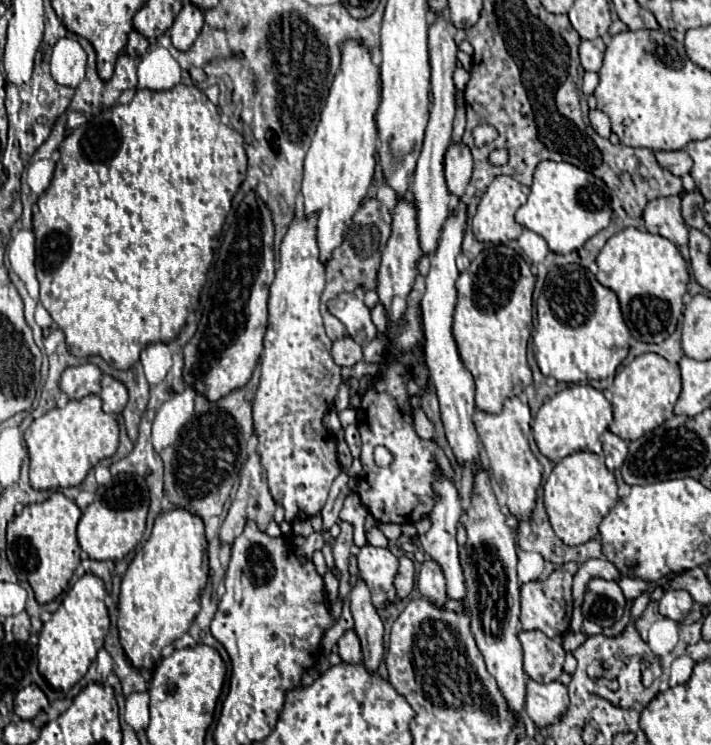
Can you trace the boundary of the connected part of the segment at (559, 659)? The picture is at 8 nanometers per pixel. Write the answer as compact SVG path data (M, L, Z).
M519 631L517 637L523 645L523 667L529 679L539 683L557 681L565 661L563 645L541 631Z

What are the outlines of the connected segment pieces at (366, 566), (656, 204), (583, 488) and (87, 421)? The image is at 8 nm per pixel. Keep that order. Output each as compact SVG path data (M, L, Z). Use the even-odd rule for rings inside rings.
M365 545L361 547L357 559L359 559L359 575L363 577L363 581L371 591L373 605L377 609L383 609L395 603L397 593L393 579L397 573L397 555L383 547Z
M659 197L645 207L643 213L649 233L663 235L679 247L687 247L689 229L681 215L681 197Z
M579 451L561 459L553 467L543 489L545 489L545 509L551 527L565 545L581 545L593 539L599 533L597 527L601 519L619 501L615 475L605 467L603 457L589 451Z
M97 395L69 401L63 409L51 409L43 417L35 419L25 431L25 443L29 451L29 479L37 491L65 489L81 485L91 467L101 459L113 457L119 445L119 425L113 415L101 409Z

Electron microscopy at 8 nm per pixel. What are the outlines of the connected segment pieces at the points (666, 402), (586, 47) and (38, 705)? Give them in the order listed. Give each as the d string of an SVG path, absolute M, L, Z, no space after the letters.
M643 353L635 357L629 365L621 367L611 385L611 405L613 405L613 423L611 431L625 441L633 441L663 425L673 417L673 407L681 393L681 375L667 359L657 353Z
M601 39L583 41L579 47L583 69L585 71L599 71L601 63L603 63L603 53L605 53L605 43Z
M29 685L21 689L15 697L15 713L21 719L33 719L39 711L43 711L49 705L45 693L37 685Z

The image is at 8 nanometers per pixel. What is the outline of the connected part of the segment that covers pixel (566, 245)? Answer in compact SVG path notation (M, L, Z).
M541 161L535 169L527 203L517 209L515 221L541 235L553 253L571 253L605 229L611 221L611 213L611 195L601 179L571 163Z

